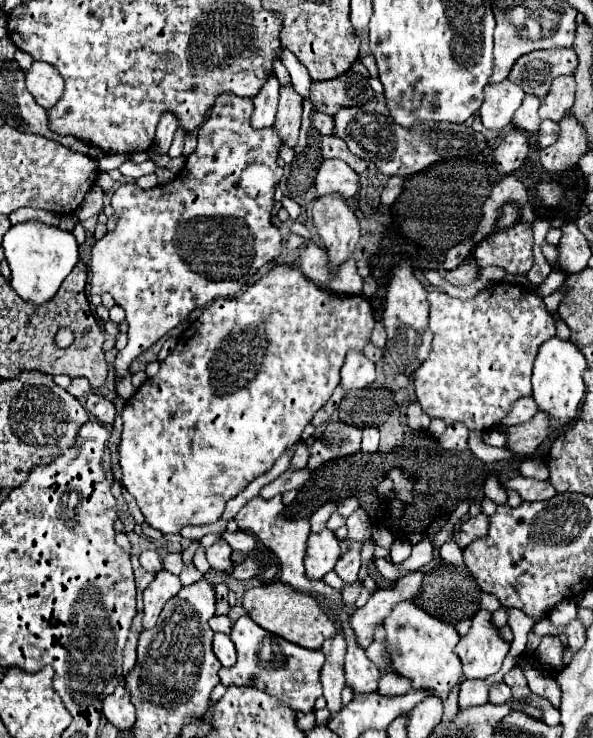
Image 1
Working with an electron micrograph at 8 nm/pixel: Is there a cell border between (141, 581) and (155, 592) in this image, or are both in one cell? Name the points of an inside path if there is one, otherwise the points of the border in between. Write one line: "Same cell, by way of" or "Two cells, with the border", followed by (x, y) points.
Two cells, with the border (142, 613), (144, 611), (144, 589), (146, 589), (146, 587), (154, 580), (155, 574)

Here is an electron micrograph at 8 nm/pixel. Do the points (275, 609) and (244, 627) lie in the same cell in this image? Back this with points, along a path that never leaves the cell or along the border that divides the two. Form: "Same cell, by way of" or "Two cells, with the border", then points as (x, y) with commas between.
Two cells, with the border (245, 614), (248, 614), (264, 629), (284, 637), (284, 639), (296, 643), (296, 645), (301, 645), (306, 649), (321, 649)

